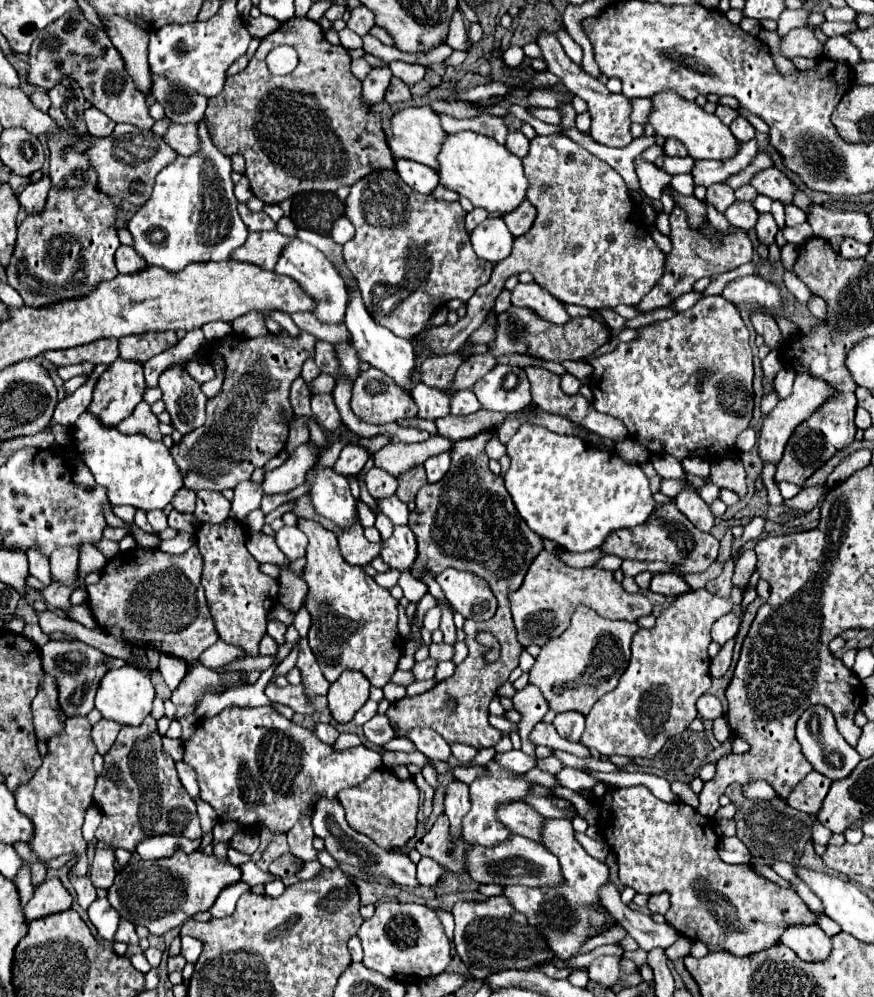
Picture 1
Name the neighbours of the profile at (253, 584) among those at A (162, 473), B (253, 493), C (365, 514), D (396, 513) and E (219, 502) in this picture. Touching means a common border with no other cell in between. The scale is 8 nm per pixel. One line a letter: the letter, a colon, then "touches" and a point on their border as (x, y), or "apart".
A: apart
B: touches (235, 519)
C: apart
D: apart
E: touches (215, 523)

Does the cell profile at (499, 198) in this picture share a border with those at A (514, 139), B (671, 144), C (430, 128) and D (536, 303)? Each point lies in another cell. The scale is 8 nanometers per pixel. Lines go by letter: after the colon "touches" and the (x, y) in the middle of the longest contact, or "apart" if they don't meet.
A: touches (512, 152)
B: apart
C: touches (438, 153)
D: apart

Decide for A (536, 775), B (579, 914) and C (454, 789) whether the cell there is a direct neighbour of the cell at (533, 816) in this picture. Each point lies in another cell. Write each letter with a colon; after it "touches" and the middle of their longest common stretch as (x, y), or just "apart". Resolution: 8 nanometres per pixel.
A: apart
B: touches (541, 830)
C: apart

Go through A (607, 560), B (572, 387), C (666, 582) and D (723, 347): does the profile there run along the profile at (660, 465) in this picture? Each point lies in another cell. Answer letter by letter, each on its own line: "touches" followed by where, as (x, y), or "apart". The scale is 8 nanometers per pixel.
A: apart
B: apart
C: apart
D: touches (667, 453)

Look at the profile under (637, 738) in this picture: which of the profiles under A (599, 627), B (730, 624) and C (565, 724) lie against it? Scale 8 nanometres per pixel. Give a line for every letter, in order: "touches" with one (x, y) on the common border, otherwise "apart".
A: touches (620, 676)
B: touches (715, 621)
C: touches (583, 729)

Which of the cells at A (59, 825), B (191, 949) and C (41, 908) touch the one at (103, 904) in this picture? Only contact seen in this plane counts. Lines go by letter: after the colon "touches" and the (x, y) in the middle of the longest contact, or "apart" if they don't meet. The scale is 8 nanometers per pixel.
A: apart
B: apart
C: apart

